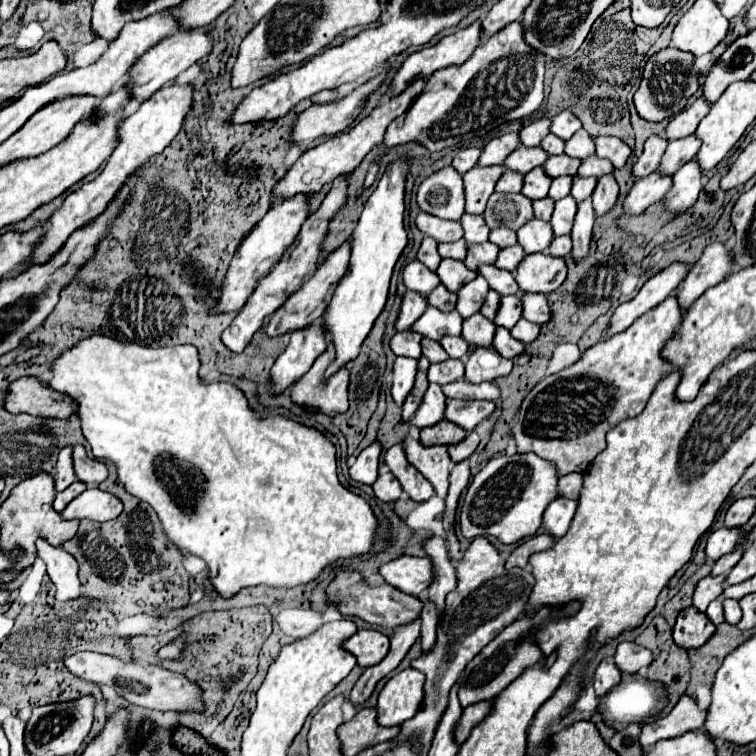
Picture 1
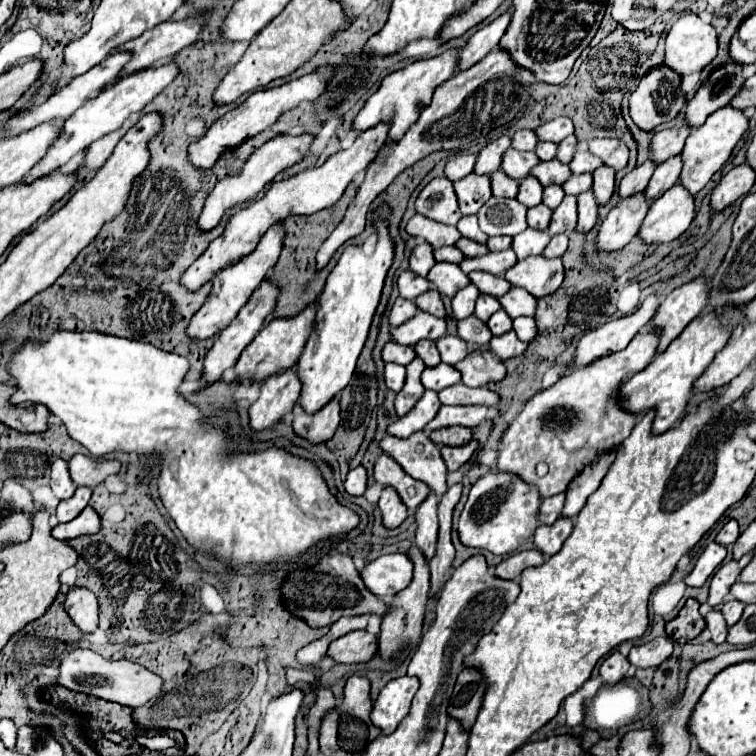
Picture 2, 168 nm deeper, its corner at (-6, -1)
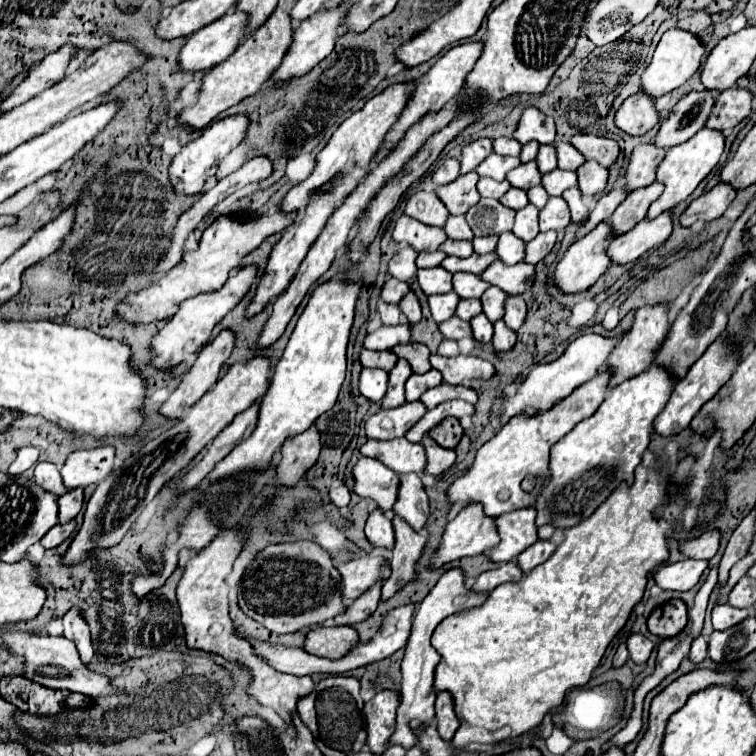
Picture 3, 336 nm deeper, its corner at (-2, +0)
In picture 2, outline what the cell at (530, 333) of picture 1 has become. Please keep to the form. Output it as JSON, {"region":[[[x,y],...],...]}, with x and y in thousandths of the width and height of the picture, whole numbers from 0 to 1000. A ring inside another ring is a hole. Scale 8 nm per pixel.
{"region":[[[683,419],[680,425],[677,425],[677,435],[683,438],[683,443],[685,443],[685,448],[688,451],[704,451],[709,443],[712,443],[712,435],[709,435],[709,425],[706,425],[706,419]]]}

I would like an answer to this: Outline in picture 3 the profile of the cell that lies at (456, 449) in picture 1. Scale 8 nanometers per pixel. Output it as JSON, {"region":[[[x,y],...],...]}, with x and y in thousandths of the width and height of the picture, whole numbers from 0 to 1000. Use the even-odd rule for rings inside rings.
{"region":[[[566,574],[558,579],[558,587],[561,587],[561,593],[563,593],[563,603],[566,603],[563,627],[582,630],[585,624],[590,624],[590,622],[603,611],[603,598],[579,590]]]}

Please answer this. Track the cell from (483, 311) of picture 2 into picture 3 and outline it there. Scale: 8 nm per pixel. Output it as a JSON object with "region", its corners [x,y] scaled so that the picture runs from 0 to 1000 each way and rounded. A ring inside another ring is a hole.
{"region":[[[622,394],[622,397],[608,397],[606,407],[603,407],[603,418],[608,418],[611,423],[624,423],[627,418],[632,418],[638,413],[635,407],[635,397],[632,394]]]}

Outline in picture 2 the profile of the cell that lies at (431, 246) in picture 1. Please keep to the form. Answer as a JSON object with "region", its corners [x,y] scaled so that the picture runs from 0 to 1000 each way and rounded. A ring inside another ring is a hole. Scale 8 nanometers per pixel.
{"region":[[[553,321],[548,329],[545,329],[545,337],[542,337],[542,358],[556,364],[556,366],[563,366],[566,358],[571,356],[574,351],[574,340],[571,340],[571,327],[566,321]]]}

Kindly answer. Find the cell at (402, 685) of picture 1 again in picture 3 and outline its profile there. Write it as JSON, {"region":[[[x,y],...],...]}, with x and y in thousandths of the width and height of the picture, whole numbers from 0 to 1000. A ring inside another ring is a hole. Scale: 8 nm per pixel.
{"region":[[[500,913],[492,926],[481,931],[481,947],[487,955],[487,987],[495,997],[511,992],[513,976],[521,968],[524,937],[529,931],[529,918],[521,913]]]}

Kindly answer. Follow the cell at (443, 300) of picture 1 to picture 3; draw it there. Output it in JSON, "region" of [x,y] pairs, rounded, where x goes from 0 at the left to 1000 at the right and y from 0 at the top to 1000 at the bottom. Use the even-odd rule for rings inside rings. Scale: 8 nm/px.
{"region":[[[540,386],[532,397],[529,397],[529,410],[532,415],[540,421],[540,426],[550,429],[558,423],[558,407],[556,407],[556,397],[548,386]]]}

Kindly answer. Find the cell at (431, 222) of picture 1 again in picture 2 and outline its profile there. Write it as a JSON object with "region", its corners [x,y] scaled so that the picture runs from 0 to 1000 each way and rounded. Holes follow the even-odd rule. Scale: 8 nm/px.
{"region":[[[548,284],[540,292],[537,308],[550,313],[550,316],[561,316],[574,329],[577,327],[587,327],[587,324],[601,324],[608,316],[608,308],[606,308],[603,300],[595,300],[595,298],[587,298],[587,295],[577,295],[571,290],[561,290],[558,284]]]}

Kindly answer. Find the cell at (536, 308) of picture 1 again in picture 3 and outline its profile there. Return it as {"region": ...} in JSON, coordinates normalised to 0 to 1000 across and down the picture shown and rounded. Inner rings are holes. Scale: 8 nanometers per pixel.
{"region":[[[648,378],[640,392],[635,394],[638,397],[638,407],[640,407],[640,415],[656,426],[656,423],[664,423],[667,421],[667,397],[672,394],[669,386],[661,386],[661,381],[656,378]]]}

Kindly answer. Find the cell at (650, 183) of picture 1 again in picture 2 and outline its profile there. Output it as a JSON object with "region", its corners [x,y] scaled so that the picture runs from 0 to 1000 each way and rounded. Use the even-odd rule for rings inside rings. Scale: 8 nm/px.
{"region":[[[849,255],[831,261],[831,266],[820,266],[794,298],[788,311],[788,329],[796,335],[810,335],[828,327],[841,313],[841,303],[847,300],[847,292],[857,276],[860,271],[854,271]]]}

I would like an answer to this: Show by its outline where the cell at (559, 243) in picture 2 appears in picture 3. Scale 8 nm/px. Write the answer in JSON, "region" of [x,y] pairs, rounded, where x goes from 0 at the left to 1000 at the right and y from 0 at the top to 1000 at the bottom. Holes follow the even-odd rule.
{"region":[[[730,304],[728,307],[714,307],[706,317],[701,317],[696,323],[693,344],[698,349],[712,349],[714,344],[720,344],[728,336],[733,323],[735,323],[735,307],[730,307]]]}

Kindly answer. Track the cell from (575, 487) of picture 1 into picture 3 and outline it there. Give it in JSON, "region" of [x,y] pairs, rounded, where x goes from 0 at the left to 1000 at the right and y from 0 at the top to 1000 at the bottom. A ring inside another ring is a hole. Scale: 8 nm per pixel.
{"region":[[[688,672],[664,680],[659,683],[656,693],[661,704],[661,720],[646,733],[653,743],[672,743],[712,714],[706,672]]]}

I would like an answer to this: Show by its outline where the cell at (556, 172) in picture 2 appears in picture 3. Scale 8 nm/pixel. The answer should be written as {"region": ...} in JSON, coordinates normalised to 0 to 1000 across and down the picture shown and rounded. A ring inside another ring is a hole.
{"region":[[[696,214],[696,217],[688,217],[685,222],[675,225],[669,238],[683,246],[683,249],[704,249],[704,246],[712,246],[714,238],[717,238],[717,228],[709,222],[709,214]]]}

